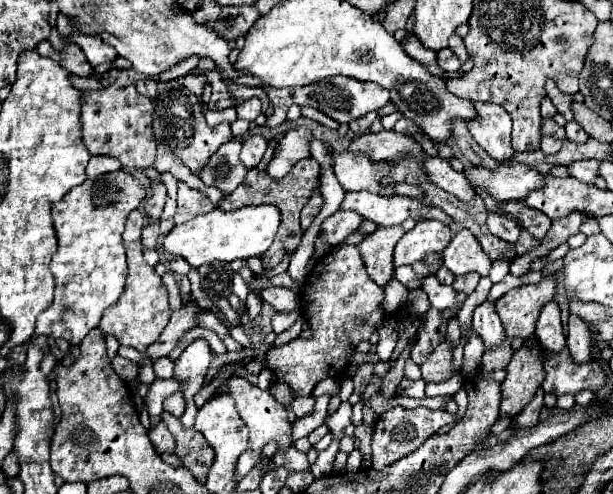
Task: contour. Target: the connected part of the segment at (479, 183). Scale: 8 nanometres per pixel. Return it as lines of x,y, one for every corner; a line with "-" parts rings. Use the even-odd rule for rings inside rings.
473,165
465,167
463,173
473,189
485,191
497,203
527,197
529,191
539,189
543,185
541,175
529,165
499,165
495,169

